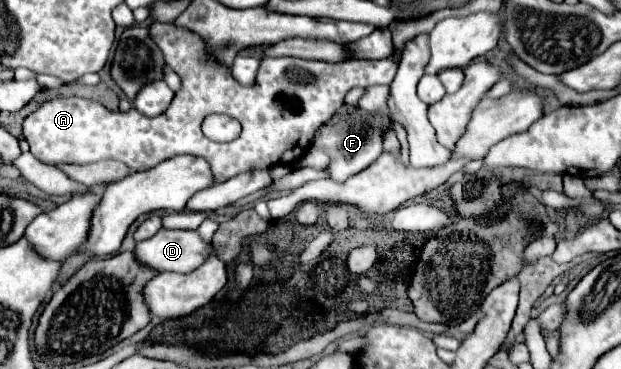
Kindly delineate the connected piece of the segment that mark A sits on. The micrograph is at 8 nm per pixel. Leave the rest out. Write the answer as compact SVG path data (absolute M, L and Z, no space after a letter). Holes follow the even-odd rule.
M152 22L150 38L156 42L156 46L162 50L166 64L180 76L182 88L176 92L174 100L170 102L168 110L156 118L146 118L138 110L128 112L112 112L98 100L86 100L86 98L54 98L44 102L36 112L32 112L24 120L24 138L30 144L30 152L44 164L92 164L100 160L120 160L128 164L134 172L138 170L150 170L154 164L160 164L172 156L178 154L190 154L204 158L212 166L212 174L216 182L226 182L228 178L246 172L256 170L260 166L274 166L274 164L290 164L298 160L306 148L310 146L310 138L314 136L316 128L332 118L332 114L342 106L342 100L348 90L356 86L372 86L372 84L390 84L394 80L394 74L398 70L398 62L402 56L402 50L382 60L352 60L352 62L318 62L318 60L302 60L302 58L264 58L258 68L258 78L252 86L240 86L236 78L232 78L230 68L220 64L216 58L208 54L208 44L204 44L204 38L200 34L176 26L174 22ZM208 114L228 114L236 118L242 124L242 134L228 144L218 144L208 140L200 124Z

